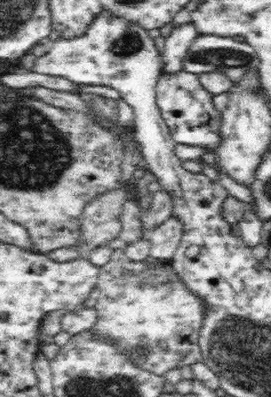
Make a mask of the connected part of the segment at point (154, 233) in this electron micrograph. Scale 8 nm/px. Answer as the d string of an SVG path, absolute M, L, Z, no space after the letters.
M172 215L148 232L151 242L150 256L154 261L171 261L183 239L184 227L183 220Z

